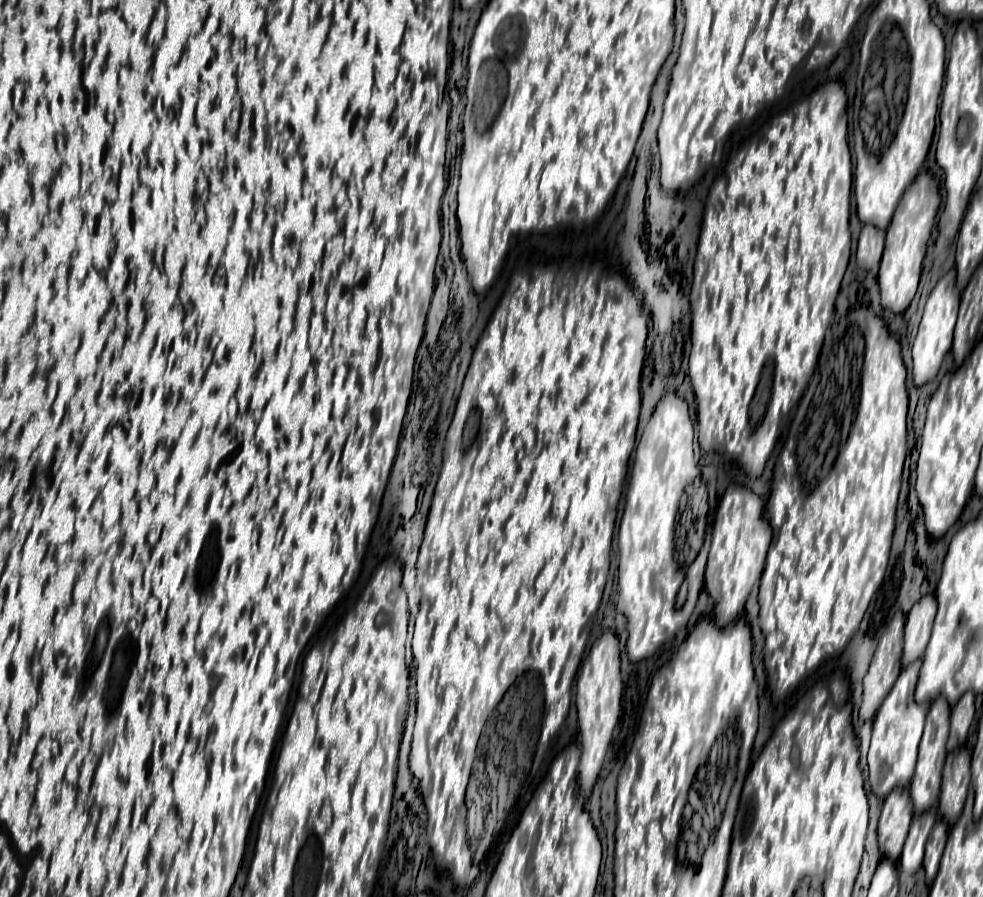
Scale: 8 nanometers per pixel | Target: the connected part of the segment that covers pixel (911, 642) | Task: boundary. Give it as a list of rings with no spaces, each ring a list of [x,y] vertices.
[[[924,596],[908,614],[906,632],[904,632],[904,654],[902,664],[910,666],[910,662],[924,656],[924,650],[930,640],[930,630],[936,614],[936,598]]]

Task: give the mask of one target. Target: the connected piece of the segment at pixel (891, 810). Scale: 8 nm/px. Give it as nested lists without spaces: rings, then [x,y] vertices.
[[[896,788],[886,800],[878,824],[880,854],[896,862],[902,854],[902,846],[912,822],[912,802],[908,790]]]

